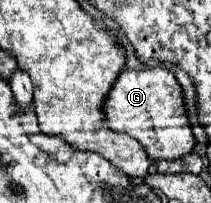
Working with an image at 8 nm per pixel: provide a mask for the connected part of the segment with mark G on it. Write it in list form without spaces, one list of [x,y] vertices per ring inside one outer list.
[[[147,67],[141,71],[123,71],[113,85],[105,105],[105,125],[117,133],[135,137],[147,151],[149,159],[181,159],[195,147],[189,115],[185,109],[183,89],[167,67]]]

